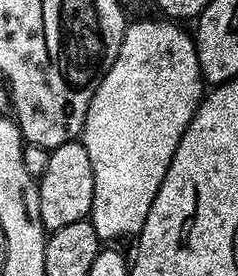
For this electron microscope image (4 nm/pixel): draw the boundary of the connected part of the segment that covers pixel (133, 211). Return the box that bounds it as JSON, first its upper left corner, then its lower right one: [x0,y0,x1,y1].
[80,17,204,240]

